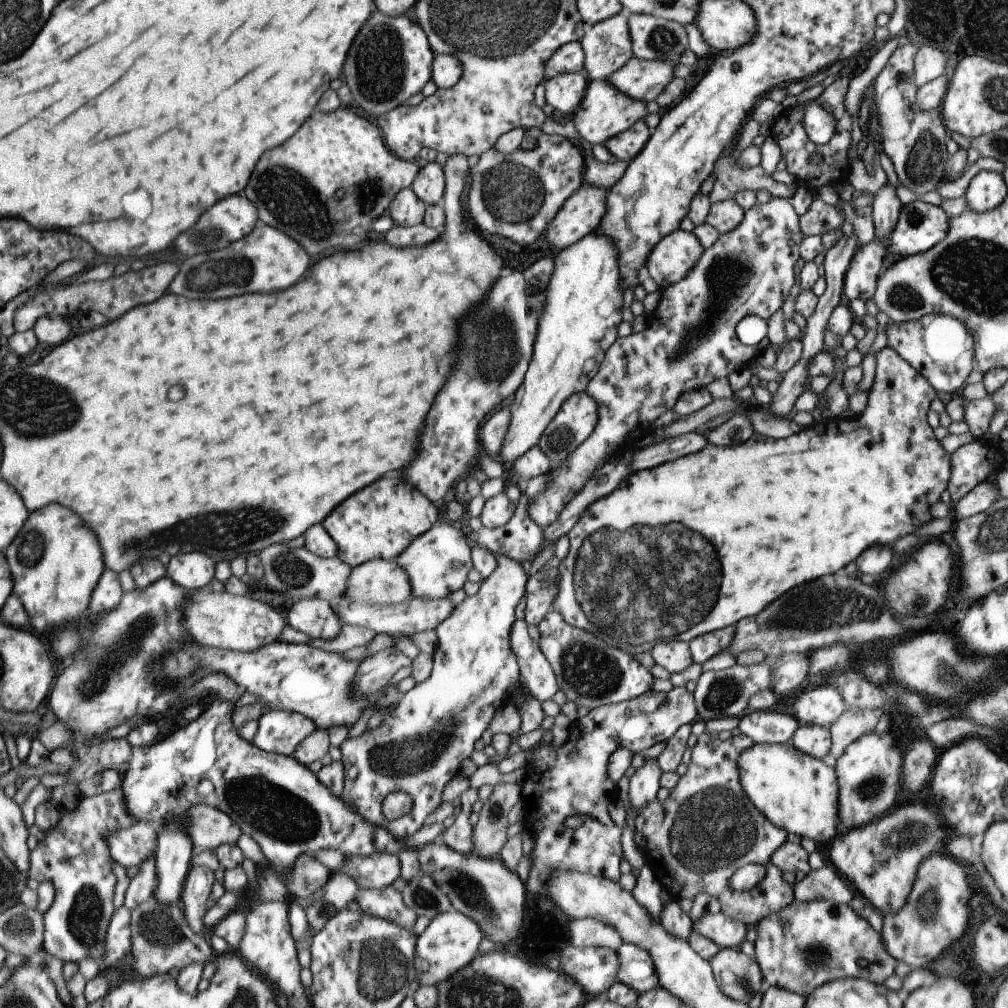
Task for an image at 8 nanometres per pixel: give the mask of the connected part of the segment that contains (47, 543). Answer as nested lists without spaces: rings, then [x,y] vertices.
[[[50,504],[46,508],[39,508],[38,512],[29,513],[21,531],[14,537],[10,546],[7,546],[5,556],[12,572],[13,593],[22,602],[26,614],[30,616],[32,628],[42,634],[42,639],[46,632],[59,630],[72,622],[78,622],[88,613],[92,591],[106,568],[104,554],[92,530],[86,528],[74,512],[58,504]]]

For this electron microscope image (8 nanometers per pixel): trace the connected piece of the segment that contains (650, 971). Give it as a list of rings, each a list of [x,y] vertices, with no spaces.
[[[623,944],[616,952],[620,962],[618,982],[634,988],[638,993],[658,988],[659,978],[650,952],[634,944]]]

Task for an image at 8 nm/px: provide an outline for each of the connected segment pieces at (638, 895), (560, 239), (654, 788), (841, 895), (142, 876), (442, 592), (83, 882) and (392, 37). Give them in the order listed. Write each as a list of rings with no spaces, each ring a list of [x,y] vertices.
[[[645,864],[639,871],[636,885],[631,893],[638,904],[642,904],[642,908],[646,908],[650,912],[650,916],[654,916],[654,920],[659,920],[662,908],[665,906],[662,898],[660,898],[662,896],[660,894],[661,889],[655,872]]]
[[[583,182],[548,224],[544,232],[548,242],[562,250],[597,231],[607,211],[606,193],[604,188]]]
[[[644,759],[629,778],[628,800],[636,812],[657,799],[662,772],[656,760]]]
[[[830,866],[811,870],[793,886],[795,898],[800,902],[826,900],[848,905],[856,896],[850,883]]]
[[[156,853],[142,862],[138,874],[131,879],[123,903],[130,912],[138,908],[144,900],[154,897],[154,888],[158,884],[158,878],[156,878]]]
[[[437,522],[395,558],[396,564],[400,565],[410,580],[411,597],[438,600],[448,597],[450,593],[460,590],[466,584],[468,571],[473,568],[471,548],[466,542],[466,534],[467,530],[460,525]]]
[[[121,787],[98,796],[80,795],[75,810],[59,813],[60,824],[51,832],[44,832],[44,840],[30,852],[28,862],[28,876],[40,882],[50,881],[55,890],[54,902],[43,914],[44,953],[64,963],[79,963],[92,956],[101,964],[116,888],[116,875],[112,871],[116,860],[110,856],[106,836],[116,830],[126,830],[138,820],[126,810]]]
[[[374,12],[366,20],[366,24],[360,28],[358,36],[354,38],[354,44],[352,44],[348,58],[346,58],[346,64],[344,64],[344,78],[350,86],[352,96],[354,96],[353,105],[360,106],[370,116],[380,116],[394,110],[404,104],[410,96],[420,92],[432,80],[434,57],[435,54],[430,48],[426,32],[416,22],[410,20],[406,15],[390,18],[380,12]]]

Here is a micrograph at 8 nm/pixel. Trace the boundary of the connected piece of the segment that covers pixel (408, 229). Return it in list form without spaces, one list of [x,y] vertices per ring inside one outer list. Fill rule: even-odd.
[[[420,222],[416,226],[392,226],[386,232],[386,240],[396,246],[396,248],[412,248],[412,246],[426,246],[436,242],[440,236],[438,229],[426,226],[424,222]]]

